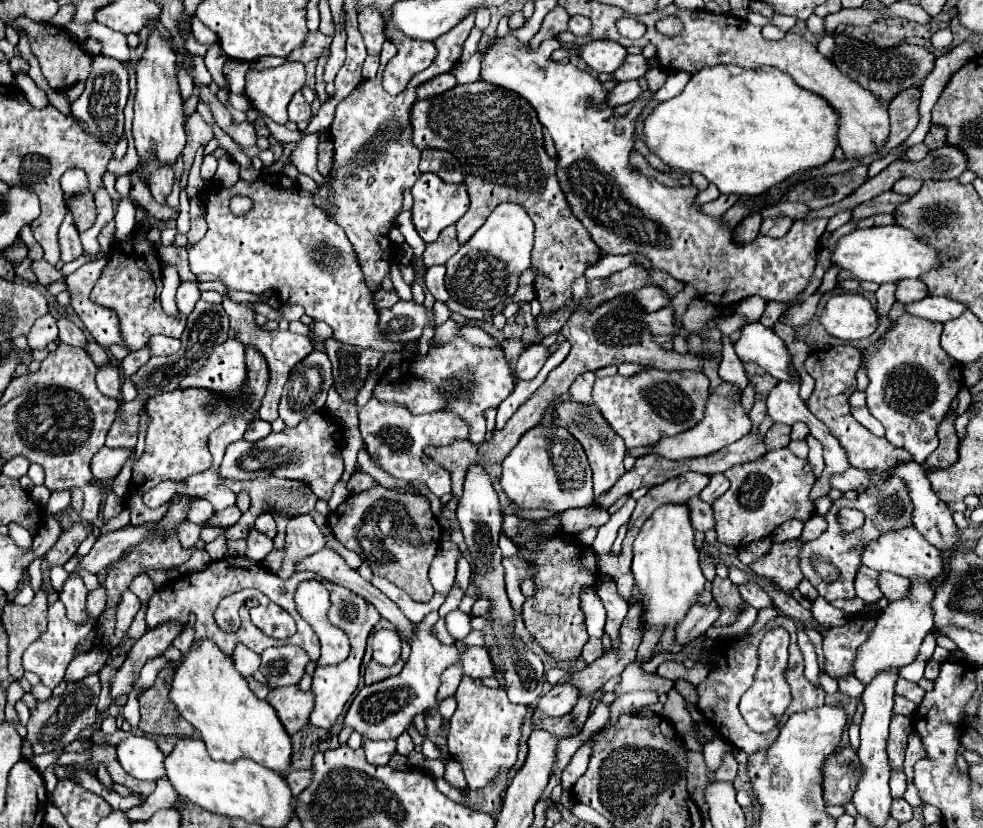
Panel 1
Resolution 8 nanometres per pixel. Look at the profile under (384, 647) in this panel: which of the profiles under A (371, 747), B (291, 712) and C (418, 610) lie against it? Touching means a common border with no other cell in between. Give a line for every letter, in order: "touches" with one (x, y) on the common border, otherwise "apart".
A: apart
B: apart
C: apart

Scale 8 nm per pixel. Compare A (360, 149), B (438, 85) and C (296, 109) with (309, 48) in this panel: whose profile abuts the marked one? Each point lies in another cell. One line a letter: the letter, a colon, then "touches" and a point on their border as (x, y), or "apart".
A: apart
B: apart
C: apart

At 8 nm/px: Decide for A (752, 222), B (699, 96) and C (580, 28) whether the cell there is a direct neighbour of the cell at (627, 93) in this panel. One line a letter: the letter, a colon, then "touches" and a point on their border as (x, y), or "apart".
A: apart
B: apart
C: apart

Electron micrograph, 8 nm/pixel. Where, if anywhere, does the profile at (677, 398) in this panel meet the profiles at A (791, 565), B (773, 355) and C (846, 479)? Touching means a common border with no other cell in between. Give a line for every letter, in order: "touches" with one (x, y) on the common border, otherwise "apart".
A: apart
B: apart
C: apart

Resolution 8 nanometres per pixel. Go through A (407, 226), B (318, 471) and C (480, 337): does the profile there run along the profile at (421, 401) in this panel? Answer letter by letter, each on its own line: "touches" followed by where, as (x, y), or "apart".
A: apart
B: apart
C: touches (473, 344)

